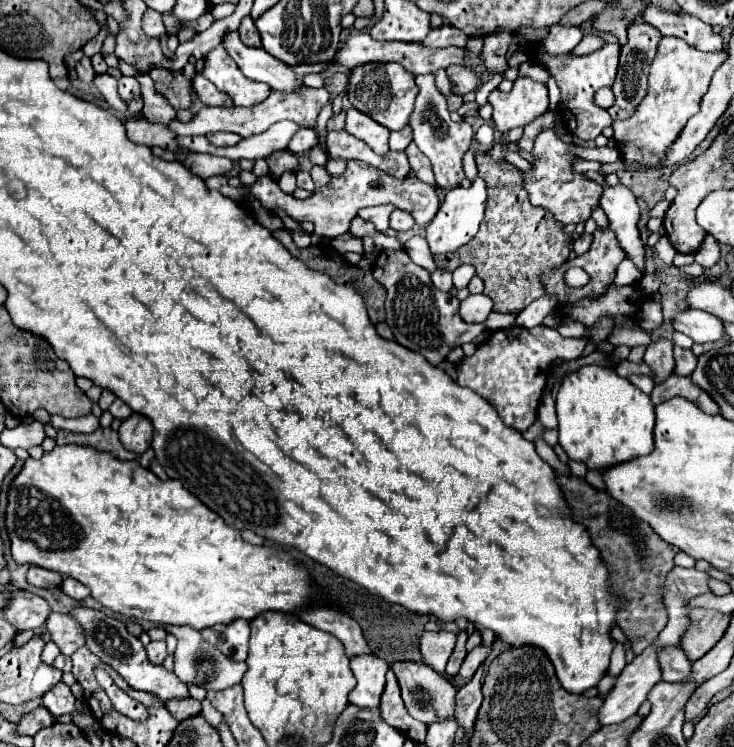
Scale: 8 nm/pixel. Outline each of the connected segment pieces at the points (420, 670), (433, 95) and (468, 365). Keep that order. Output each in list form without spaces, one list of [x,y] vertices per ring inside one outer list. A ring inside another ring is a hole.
[[[395,661],[391,665],[399,685],[401,685],[401,695],[405,701],[405,707],[409,709],[409,713],[423,721],[425,725],[437,721],[437,719],[445,719],[445,717],[453,717],[453,707],[455,707],[455,687],[441,677],[439,673],[431,671],[431,667],[427,667],[425,663],[417,663],[417,661]]]
[[[433,73],[417,75],[417,87],[419,87],[419,93],[415,99],[415,109],[409,117],[409,127],[413,129],[413,141],[429,157],[429,161],[433,165],[437,187],[441,187],[441,189],[457,187],[465,179],[463,155],[467,153],[467,149],[471,145],[473,129],[471,129],[471,125],[459,125],[459,123],[451,121],[449,109],[447,109],[447,99],[437,89]]]
[[[539,325],[535,329],[509,327],[509,331],[493,331],[489,341],[481,343],[471,357],[463,357],[457,367],[457,383],[461,387],[473,389],[477,395],[487,399],[505,425],[525,431],[537,417],[539,399],[545,387],[545,371],[553,359],[577,359],[587,341],[591,339],[591,327],[587,327],[585,337],[561,337],[557,329]]]

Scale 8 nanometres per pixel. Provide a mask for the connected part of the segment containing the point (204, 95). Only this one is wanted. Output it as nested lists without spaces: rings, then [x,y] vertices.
[[[197,73],[193,77],[193,91],[197,93],[197,97],[205,105],[225,105],[225,107],[231,105],[229,103],[229,97],[225,97],[221,91],[217,91],[217,87],[211,81],[207,81],[201,73]]]

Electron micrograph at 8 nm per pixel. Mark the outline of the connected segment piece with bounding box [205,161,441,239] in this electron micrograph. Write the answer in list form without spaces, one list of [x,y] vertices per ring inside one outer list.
[[[349,161],[347,165],[347,171],[339,177],[333,177],[333,181],[321,189],[317,189],[313,193],[313,197],[309,199],[295,199],[293,195],[287,195],[279,189],[279,185],[275,181],[271,181],[271,177],[263,175],[259,177],[251,187],[231,187],[227,183],[227,177],[225,175],[217,175],[217,177],[209,177],[205,179],[205,185],[209,189],[217,189],[221,191],[225,197],[237,201],[239,205],[247,205],[245,197],[253,197],[261,203],[263,209],[267,211],[273,211],[273,209],[281,209],[285,211],[291,219],[295,219],[297,223],[303,223],[303,221],[311,221],[315,225],[315,233],[319,237],[327,237],[327,239],[333,239],[333,237],[339,237],[343,233],[349,231],[349,225],[351,225],[351,219],[357,217],[359,209],[363,207],[371,207],[371,205],[383,205],[383,203],[391,203],[395,205],[397,209],[405,209],[405,211],[411,211],[411,215],[415,217],[415,223],[419,225],[427,225],[429,221],[433,221],[433,217],[437,215],[439,211],[439,197],[437,197],[437,189],[433,185],[427,185],[423,181],[419,181],[417,177],[411,177],[407,175],[405,179],[397,179],[385,171],[379,171],[375,167],[369,167],[367,163],[361,163],[361,161]]]

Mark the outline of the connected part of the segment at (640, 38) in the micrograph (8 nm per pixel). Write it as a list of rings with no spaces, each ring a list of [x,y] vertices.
[[[635,23],[629,27],[629,37],[627,43],[621,47],[621,61],[619,61],[619,71],[613,83],[613,93],[615,93],[615,103],[607,109],[613,119],[627,119],[629,113],[633,113],[633,107],[643,99],[645,87],[647,87],[647,73],[649,73],[649,63],[655,57],[657,43],[661,39],[661,33],[649,25],[649,23]]]

